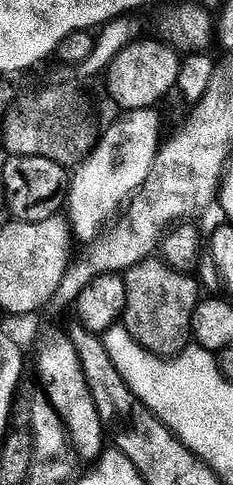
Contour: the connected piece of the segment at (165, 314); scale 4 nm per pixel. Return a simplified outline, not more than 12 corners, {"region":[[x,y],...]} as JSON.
{"region":[[162,259],[123,274],[124,330],[155,357],[194,341],[195,276]]}

